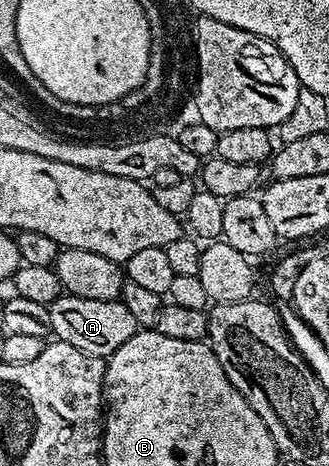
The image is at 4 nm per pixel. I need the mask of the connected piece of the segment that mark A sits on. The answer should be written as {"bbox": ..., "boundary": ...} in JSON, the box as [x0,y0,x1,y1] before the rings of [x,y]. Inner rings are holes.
{"bbox":[47,295,141,358],"boundary":[[[64,295],[58,297],[52,305],[47,306],[47,324],[50,332],[58,340],[77,347],[77,351],[85,351],[94,357],[109,358],[117,351],[117,347],[129,343],[133,335],[140,332],[141,326],[133,319],[129,307],[120,299],[118,301],[102,301],[101,299],[81,299]]]}

